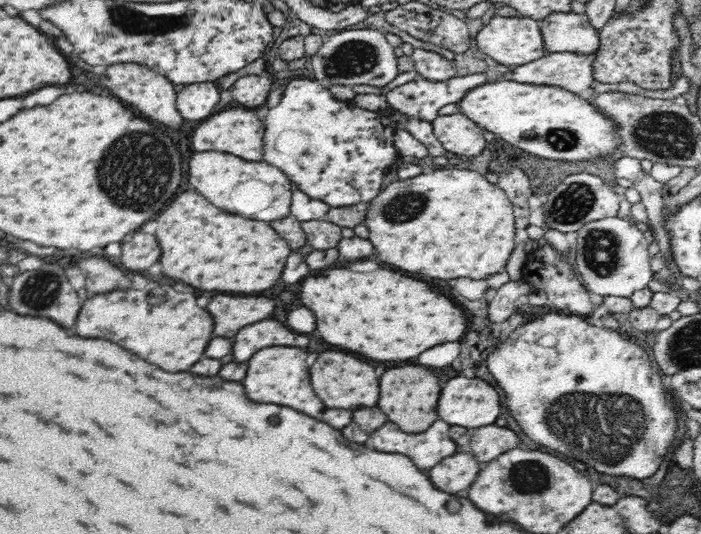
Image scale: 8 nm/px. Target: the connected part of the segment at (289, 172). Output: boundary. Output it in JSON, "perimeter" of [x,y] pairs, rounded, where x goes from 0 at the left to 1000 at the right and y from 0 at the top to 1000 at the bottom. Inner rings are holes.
{"perimeter":[[[447,146],[417,150],[409,157],[399,195],[382,206],[377,232],[377,300],[397,311],[432,361],[471,388],[529,378],[542,363],[548,326],[569,294],[561,272],[562,249],[568,245],[563,228],[541,208],[522,206],[502,191],[479,185],[468,165]]]}

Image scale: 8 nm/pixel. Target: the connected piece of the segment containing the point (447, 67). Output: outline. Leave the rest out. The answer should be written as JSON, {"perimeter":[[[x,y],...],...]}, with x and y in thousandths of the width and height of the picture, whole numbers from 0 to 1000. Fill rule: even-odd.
{"perimeter":[[[591,92],[586,112],[601,148],[619,154],[636,154],[636,150],[653,142],[648,122],[618,96]]]}

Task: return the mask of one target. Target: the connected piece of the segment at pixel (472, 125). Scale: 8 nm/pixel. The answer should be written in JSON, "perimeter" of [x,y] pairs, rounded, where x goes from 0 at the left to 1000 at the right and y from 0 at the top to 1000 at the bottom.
{"perimeter":[[[662,212],[625,215],[615,230],[618,249],[636,281],[670,294],[688,288],[693,266],[688,238]]]}

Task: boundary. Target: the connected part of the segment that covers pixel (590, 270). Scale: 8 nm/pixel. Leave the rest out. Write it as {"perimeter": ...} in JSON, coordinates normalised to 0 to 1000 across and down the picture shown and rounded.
{"perimeter":[[[880,404],[846,412],[830,421],[830,427],[826,427],[822,438],[825,442],[817,464],[816,485],[823,500],[823,509],[826,509],[827,522],[842,549],[847,547],[847,551],[856,551],[860,556],[900,558],[907,543],[919,543],[924,537],[933,511],[927,494],[926,455],[922,451],[919,436],[907,425],[906,414]]]}

